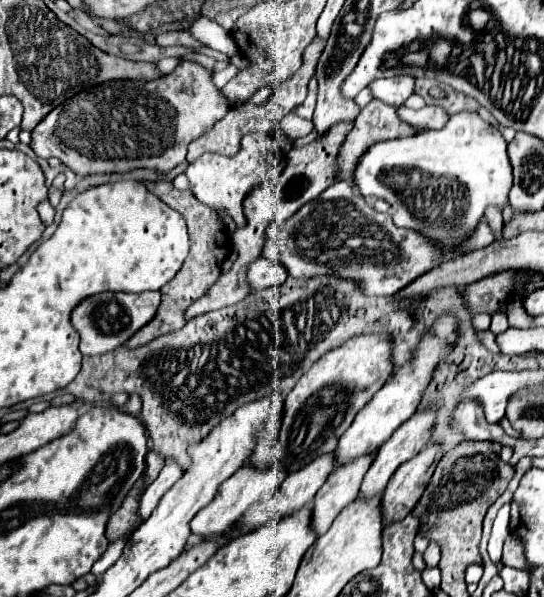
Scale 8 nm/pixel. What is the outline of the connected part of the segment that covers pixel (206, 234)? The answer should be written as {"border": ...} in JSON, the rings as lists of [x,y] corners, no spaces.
{"border":[[[144,181],[144,185],[156,193],[156,197],[160,197],[166,205],[170,205],[172,209],[176,209],[178,213],[182,213],[182,217],[186,219],[188,223],[188,233],[190,233],[190,255],[186,257],[182,269],[176,273],[176,277],[172,281],[168,281],[160,293],[162,293],[162,303],[154,315],[154,319],[144,325],[138,333],[134,333],[130,339],[128,339],[128,347],[138,347],[138,345],[144,345],[146,341],[152,341],[154,337],[162,335],[162,333],[168,333],[168,331],[174,331],[174,329],[180,329],[186,319],[186,309],[196,301],[200,299],[202,295],[208,293],[208,289],[218,281],[220,277],[220,271],[222,271],[222,263],[226,261],[226,257],[230,255],[232,251],[232,241],[230,241],[230,235],[228,235],[228,243],[226,243],[226,229],[222,227],[220,219],[218,219],[218,213],[210,207],[206,207],[202,201],[198,201],[190,191],[176,191],[172,183],[166,183],[166,181]]]}

